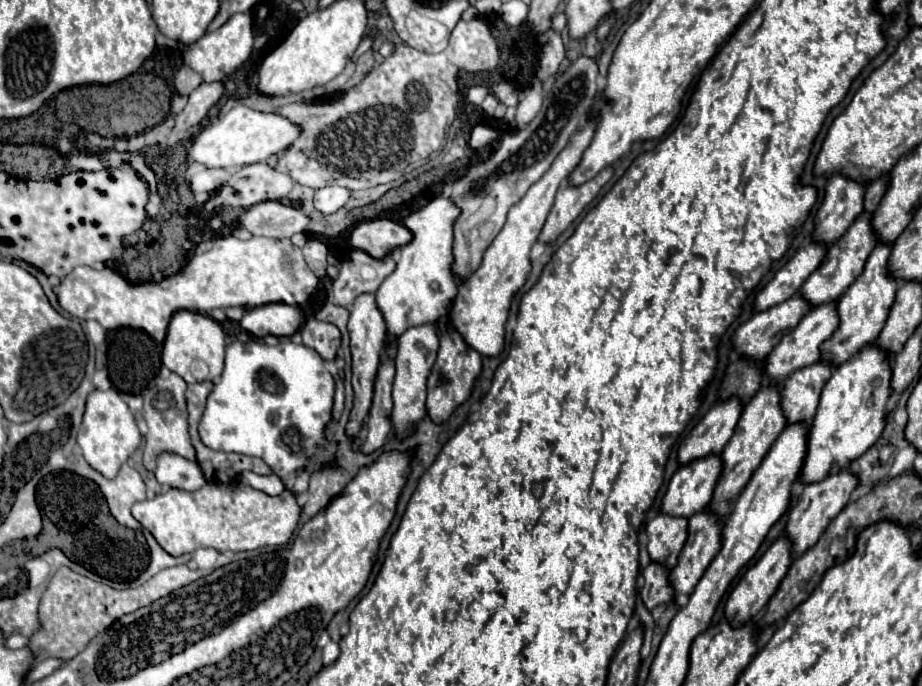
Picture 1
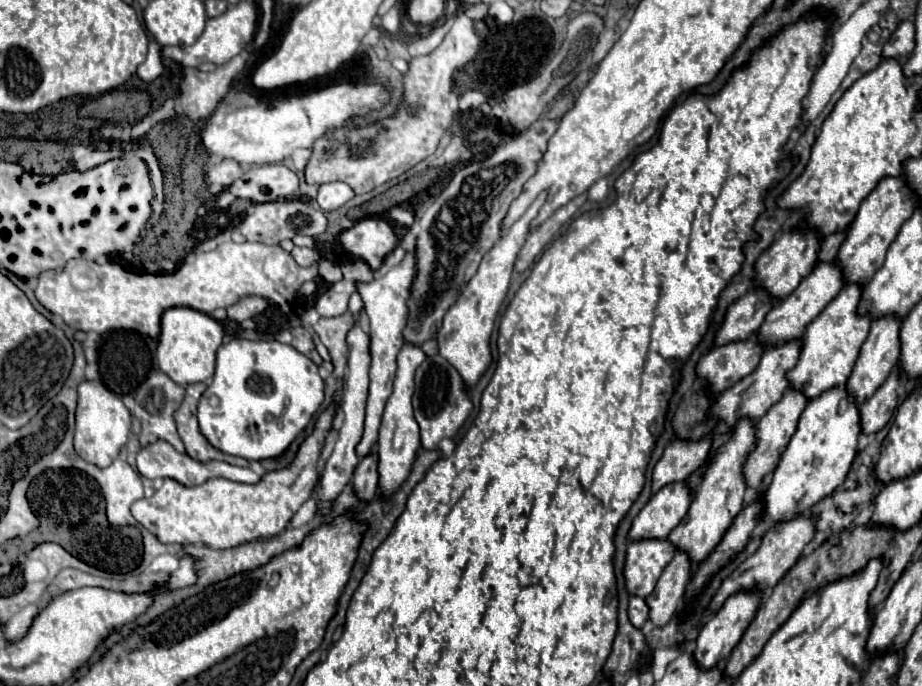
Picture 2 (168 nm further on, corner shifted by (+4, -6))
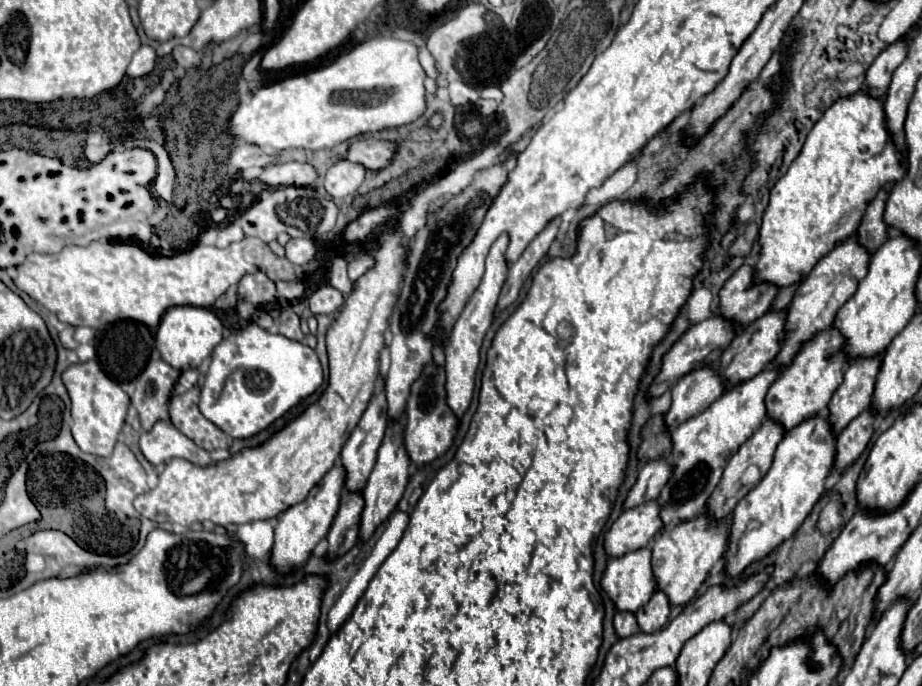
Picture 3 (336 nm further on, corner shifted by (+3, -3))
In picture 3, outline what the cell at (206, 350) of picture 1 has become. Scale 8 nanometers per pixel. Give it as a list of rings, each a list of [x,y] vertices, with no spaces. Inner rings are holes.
[[[172,306],[162,316],[156,332],[156,348],[160,350],[162,360],[180,372],[188,368],[198,368],[212,354],[220,340],[222,340],[222,322],[218,320],[218,316],[208,308],[196,306]]]

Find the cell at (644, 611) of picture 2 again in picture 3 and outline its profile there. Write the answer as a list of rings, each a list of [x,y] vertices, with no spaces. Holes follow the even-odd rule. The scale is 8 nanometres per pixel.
[[[618,612],[614,616],[614,630],[616,630],[616,636],[620,636],[620,638],[634,636],[638,632],[636,616],[630,614],[630,612]]]

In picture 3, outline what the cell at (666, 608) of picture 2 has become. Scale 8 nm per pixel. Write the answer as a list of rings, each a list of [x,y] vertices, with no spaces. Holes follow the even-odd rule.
[[[654,592],[650,602],[636,612],[636,622],[644,634],[658,632],[670,614],[670,604],[662,592]]]

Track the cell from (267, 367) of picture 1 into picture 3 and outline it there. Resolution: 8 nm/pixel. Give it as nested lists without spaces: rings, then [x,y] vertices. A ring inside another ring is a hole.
[[[258,324],[239,330],[224,338],[212,352],[212,362],[206,372],[200,394],[200,412],[212,420],[220,430],[230,438],[250,438],[270,426],[276,418],[286,414],[302,398],[310,396],[322,384],[322,366],[316,352],[296,340],[290,340],[282,334],[270,334]]]

